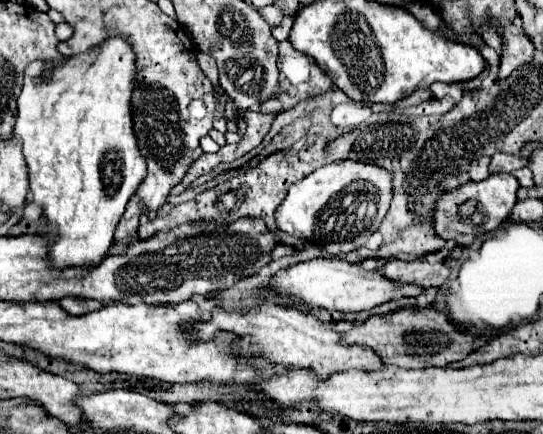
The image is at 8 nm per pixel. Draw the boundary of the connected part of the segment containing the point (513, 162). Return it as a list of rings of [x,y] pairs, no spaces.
[[[495,154],[491,158],[489,164],[489,172],[491,174],[499,174],[499,172],[513,172],[517,168],[527,166],[527,158],[517,156],[517,154]]]

